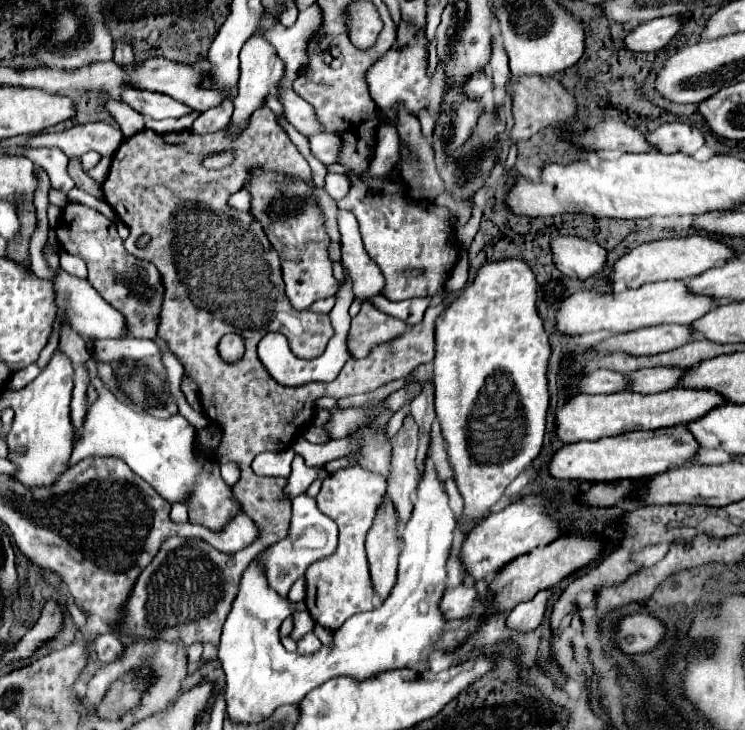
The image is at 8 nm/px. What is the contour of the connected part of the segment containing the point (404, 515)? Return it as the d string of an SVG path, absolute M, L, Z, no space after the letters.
M409 414L401 426L401 430L391 438L393 444L393 460L391 460L391 478L387 482L387 492L391 494L399 520L407 522L413 510L413 492L417 488L417 466L415 466L415 454L417 454L417 440L419 432L415 426L413 416Z

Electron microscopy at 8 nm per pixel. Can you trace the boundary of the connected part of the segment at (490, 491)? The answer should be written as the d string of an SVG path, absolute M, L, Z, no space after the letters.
M503 258L497 262L487 262L485 266L481 266L477 270L477 276L471 284L467 284L459 298L455 298L451 304L447 304L447 308L439 314L439 318L435 320L435 408L437 408L437 420L441 424L441 432L447 440L447 452L449 452L449 460L453 464L455 470L455 484L465 500L465 510L463 510L463 520L477 524L495 504L497 500L503 496L505 488L533 462L533 458L539 454L541 444L543 444L543 434L545 434L545 414L547 414L547 406L549 406L549 392L547 392L547 362L549 362L549 342L547 342L547 334L543 330L543 322L537 316L535 310L535 274L531 272L527 262L515 260L515 258Z

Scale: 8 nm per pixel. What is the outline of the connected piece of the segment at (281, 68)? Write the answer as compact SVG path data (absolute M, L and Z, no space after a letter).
M265 30L257 32L257 34L243 46L243 50L241 50L241 76L239 76L239 84L237 84L239 90L237 90L237 96L233 98L235 110L233 110L229 128L227 128L227 138L229 138L229 140L235 140L235 138L247 128L251 114L253 114L257 108L265 106L265 100L267 100L267 96L269 96L271 92L279 94L279 86L281 86L281 82L283 82L283 78L285 78L285 64L283 64L283 60L277 56L275 48L263 38L263 32L265 32Z

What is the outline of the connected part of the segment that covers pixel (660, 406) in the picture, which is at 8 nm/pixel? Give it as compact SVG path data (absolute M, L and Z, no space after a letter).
M671 388L659 394L633 394L633 392L615 392L615 394L577 394L565 402L555 412L555 434L563 444L581 442L581 440L599 440L603 436L617 436L631 430L657 430L693 422L701 418L711 408L725 404L725 400L711 390L685 390Z

